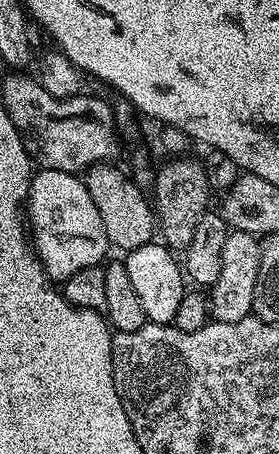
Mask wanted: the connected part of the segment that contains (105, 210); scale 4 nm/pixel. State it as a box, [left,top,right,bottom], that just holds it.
[83,162,155,254]

